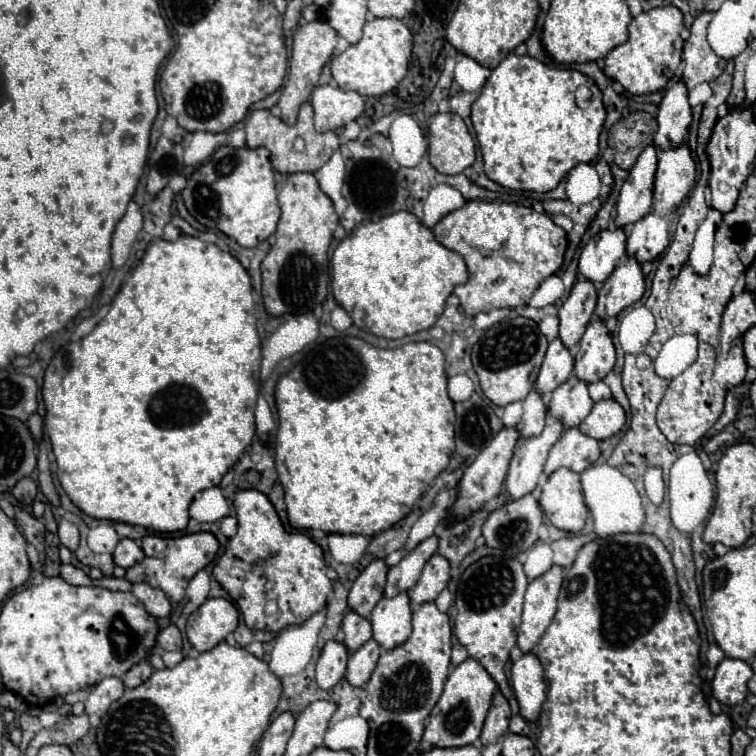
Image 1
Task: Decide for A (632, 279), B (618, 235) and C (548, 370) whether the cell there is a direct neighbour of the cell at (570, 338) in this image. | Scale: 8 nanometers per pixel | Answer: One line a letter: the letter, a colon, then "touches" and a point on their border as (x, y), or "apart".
A: touches (596, 300)
B: touches (592, 281)
C: touches (564, 343)

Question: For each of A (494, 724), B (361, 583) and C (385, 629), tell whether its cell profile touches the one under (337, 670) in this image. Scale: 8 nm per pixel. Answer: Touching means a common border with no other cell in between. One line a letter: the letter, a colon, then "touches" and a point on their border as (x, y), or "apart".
A: apart
B: apart
C: apart

